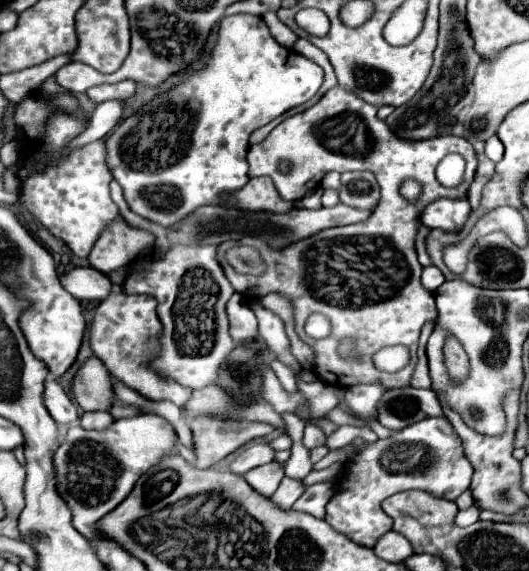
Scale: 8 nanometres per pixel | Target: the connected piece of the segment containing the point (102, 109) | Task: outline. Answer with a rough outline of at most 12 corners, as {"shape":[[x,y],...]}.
{"shape":[[121,100],[101,102],[77,146],[105,138],[123,118]]}

